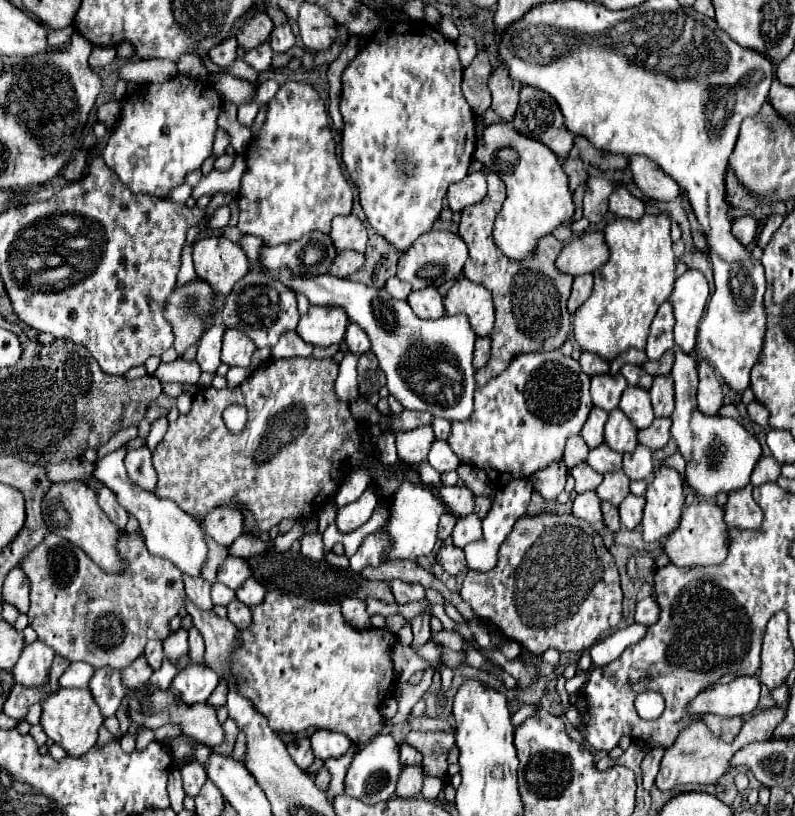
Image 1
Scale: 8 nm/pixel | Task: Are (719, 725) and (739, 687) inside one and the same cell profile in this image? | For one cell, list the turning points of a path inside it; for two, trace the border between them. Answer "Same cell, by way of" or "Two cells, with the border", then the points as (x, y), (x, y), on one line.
Two cells, with the border (701, 715), (707, 713), (714, 713), (729, 717), (744, 718)

